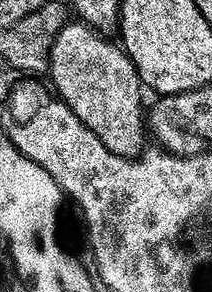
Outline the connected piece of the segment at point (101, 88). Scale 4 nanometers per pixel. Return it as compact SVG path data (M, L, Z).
M68 21L64 28L57 33L56 39L53 41L52 51L50 52L50 64L48 66L48 75L52 77L52 81L58 91L57 96L59 100L65 102L67 106L73 111L77 118L80 119L82 123L88 126L92 132L96 135L102 143L105 144L108 151L112 151L113 154L120 155L121 158L134 158L138 157L139 154L145 152L146 143L144 143L145 137L148 137L146 130L146 121L144 118L144 105L142 109L142 84L139 79L138 72L135 69L135 65L131 63L131 59L125 53L125 50L119 44L114 44L108 41L101 32L94 29L93 26L89 26L83 21Z

